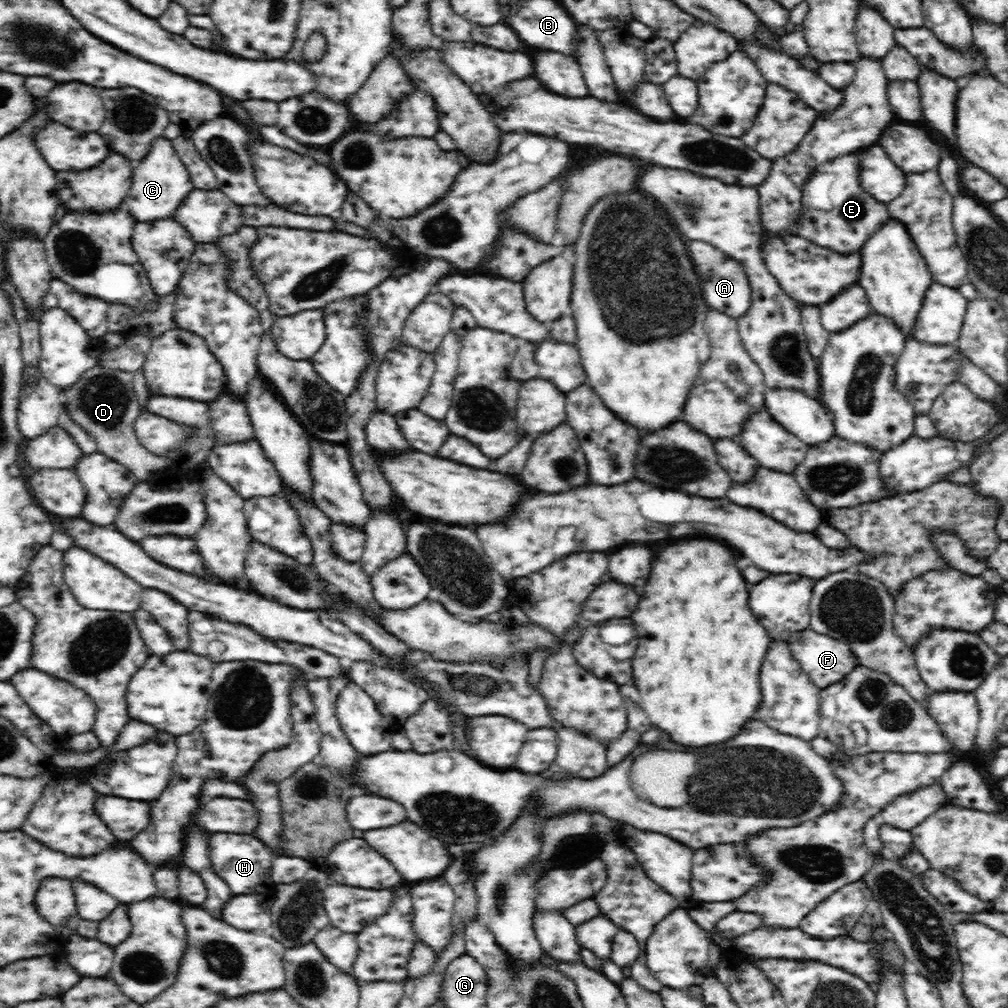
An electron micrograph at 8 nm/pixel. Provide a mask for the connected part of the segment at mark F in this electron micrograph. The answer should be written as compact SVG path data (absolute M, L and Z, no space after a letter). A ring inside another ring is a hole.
M810 627L792 632L788 644L792 648L792 656L800 663L802 670L808 673L810 680L821 689L842 681L858 666L856 655L847 644L826 634L820 634Z

